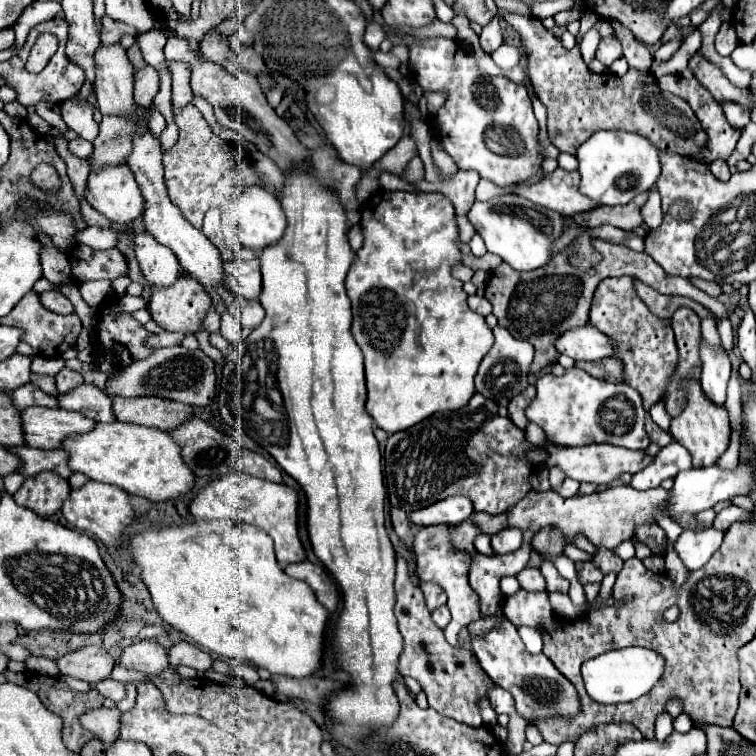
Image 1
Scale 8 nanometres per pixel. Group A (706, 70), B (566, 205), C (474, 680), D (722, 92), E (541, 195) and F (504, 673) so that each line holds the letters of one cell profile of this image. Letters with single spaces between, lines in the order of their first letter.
A D
B E
C
F

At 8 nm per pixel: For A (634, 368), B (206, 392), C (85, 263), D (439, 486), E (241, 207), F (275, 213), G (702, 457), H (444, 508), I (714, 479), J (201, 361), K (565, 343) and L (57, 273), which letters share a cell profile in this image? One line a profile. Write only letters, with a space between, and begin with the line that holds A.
A
B J
C
D
E F
G
H
I
K
L

